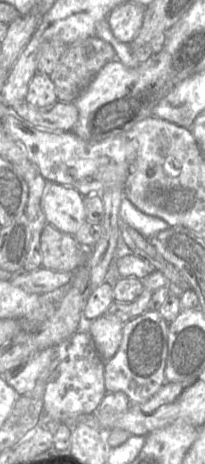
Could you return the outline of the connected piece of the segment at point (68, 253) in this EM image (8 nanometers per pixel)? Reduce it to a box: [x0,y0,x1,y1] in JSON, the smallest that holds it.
[41,224,88,272]

